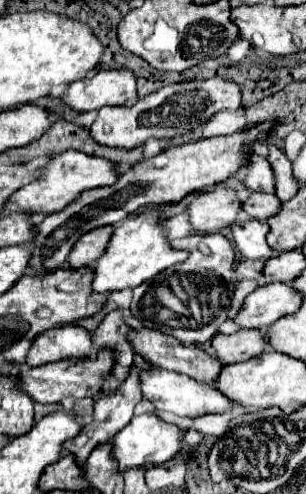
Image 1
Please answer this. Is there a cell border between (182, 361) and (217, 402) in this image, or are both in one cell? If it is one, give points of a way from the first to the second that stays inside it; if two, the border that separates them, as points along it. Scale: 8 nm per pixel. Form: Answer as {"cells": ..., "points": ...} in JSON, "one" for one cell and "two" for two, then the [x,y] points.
{"cells":"two","points":[[157,368],[172,371],[175,373],[184,373],[185,375],[188,375],[189,377],[195,379],[195,381],[199,381],[199,383],[214,384]]}

